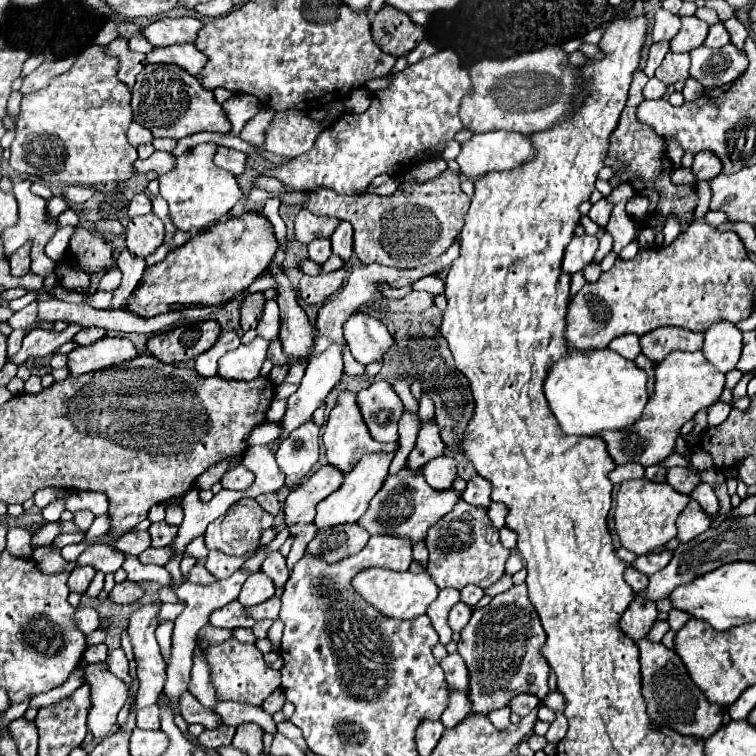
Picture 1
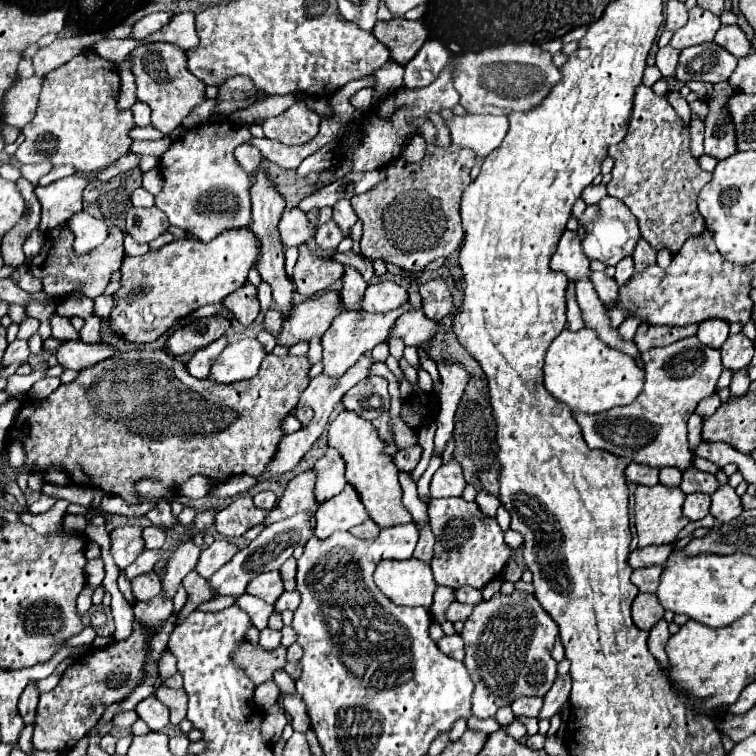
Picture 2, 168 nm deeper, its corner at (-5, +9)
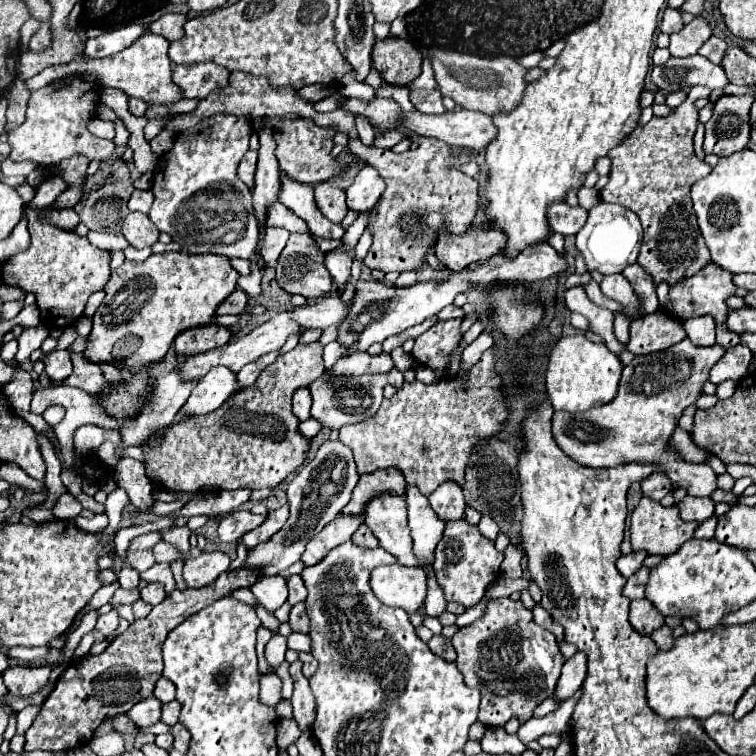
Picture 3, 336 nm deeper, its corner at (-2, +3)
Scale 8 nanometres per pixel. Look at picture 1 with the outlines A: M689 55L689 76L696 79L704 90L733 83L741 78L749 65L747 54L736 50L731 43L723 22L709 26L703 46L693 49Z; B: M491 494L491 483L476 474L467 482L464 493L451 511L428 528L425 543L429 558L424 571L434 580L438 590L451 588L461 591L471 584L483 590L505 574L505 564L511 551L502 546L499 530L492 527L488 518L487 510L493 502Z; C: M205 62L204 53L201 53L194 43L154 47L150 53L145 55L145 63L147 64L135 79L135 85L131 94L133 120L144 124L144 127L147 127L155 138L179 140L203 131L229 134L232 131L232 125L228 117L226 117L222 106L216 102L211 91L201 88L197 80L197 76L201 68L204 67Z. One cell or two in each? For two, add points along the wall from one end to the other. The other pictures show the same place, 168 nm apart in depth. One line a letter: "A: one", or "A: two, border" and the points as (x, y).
A: two, border (730, 43), (716, 49), (703, 46)
B: two, border (460, 498), (473, 505), (481, 506), (486, 510)
C: two, border (147, 64), (156, 62), (177, 64), (196, 76)

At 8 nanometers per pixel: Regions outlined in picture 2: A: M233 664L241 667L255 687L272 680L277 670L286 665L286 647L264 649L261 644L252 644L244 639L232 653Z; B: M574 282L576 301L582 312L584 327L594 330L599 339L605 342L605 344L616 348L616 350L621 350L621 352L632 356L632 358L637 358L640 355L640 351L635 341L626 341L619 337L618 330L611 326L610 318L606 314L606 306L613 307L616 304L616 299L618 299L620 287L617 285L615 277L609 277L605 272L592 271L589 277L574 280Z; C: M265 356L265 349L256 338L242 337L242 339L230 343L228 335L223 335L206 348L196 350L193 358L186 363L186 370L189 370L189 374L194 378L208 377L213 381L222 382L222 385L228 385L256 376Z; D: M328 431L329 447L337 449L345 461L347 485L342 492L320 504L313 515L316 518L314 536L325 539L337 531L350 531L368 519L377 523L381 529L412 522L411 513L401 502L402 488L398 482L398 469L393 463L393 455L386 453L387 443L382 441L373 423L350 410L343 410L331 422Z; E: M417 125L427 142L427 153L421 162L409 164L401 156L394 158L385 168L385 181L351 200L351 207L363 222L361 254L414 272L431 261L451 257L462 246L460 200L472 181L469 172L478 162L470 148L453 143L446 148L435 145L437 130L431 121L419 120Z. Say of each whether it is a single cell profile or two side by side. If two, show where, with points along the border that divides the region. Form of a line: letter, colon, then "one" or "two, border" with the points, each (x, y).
A: one
B: two, border (588, 277), (598, 298), (605, 306)
C: two, border (229, 342), (212, 362), (208, 377)
D: two, border (347, 483), (357, 492), (370, 518)
E: one

